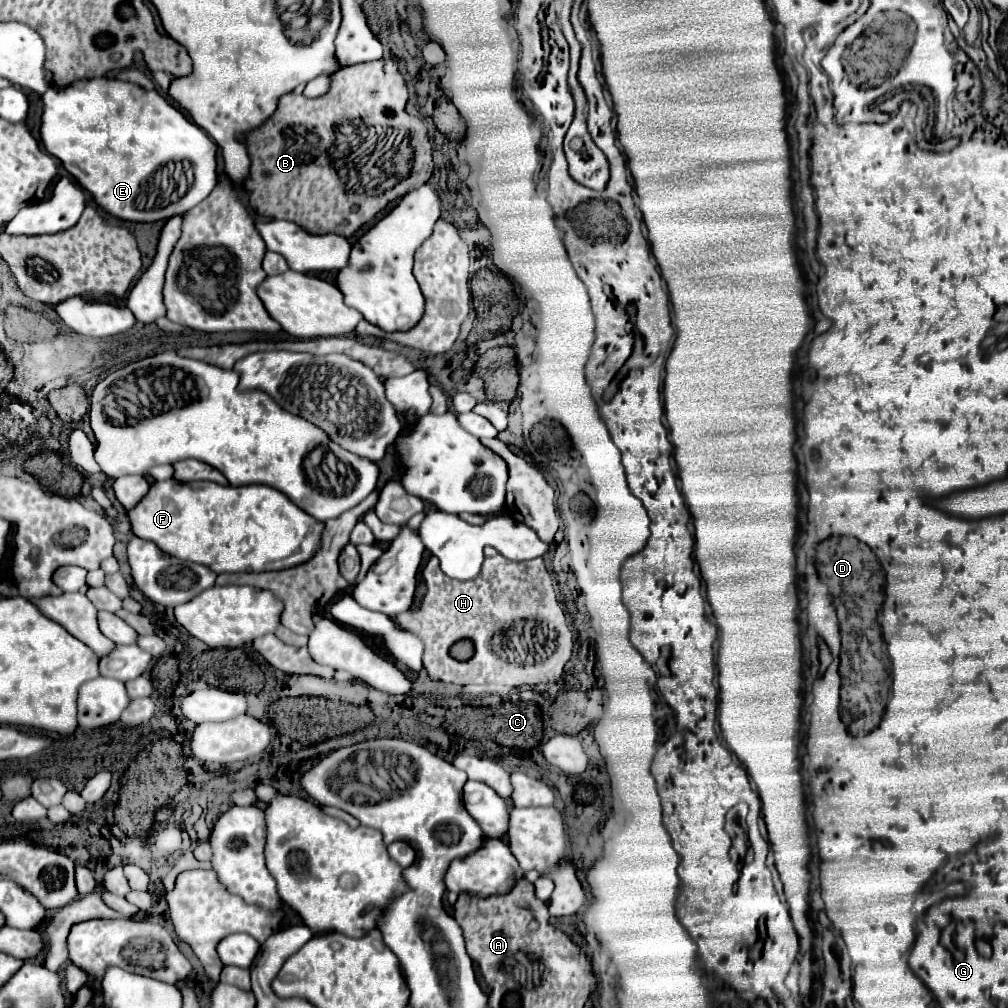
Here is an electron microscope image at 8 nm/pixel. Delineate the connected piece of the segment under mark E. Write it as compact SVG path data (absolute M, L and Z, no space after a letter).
M102 76L90 78L90 80L78 80L66 88L48 88L42 96L44 102L44 112L42 112L42 126L40 126L40 140L46 148L48 154L56 156L62 160L64 168L76 178L76 182L86 188L94 200L112 216L128 222L158 222L158 220L168 220L176 214L186 214L190 208L198 206L216 186L216 142L206 136L204 130L200 130L196 124L188 122L172 104L168 104L155 89L144 90L136 84L122 82L114 77Z

